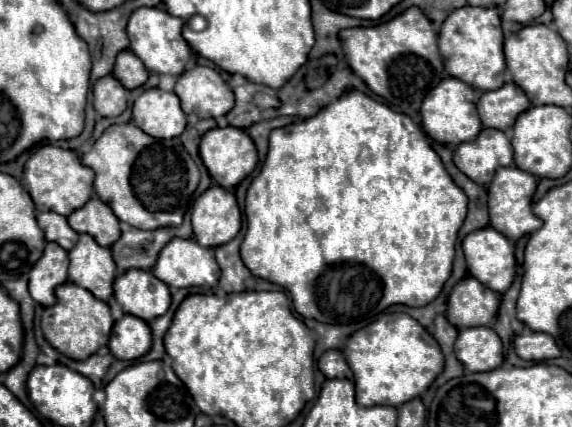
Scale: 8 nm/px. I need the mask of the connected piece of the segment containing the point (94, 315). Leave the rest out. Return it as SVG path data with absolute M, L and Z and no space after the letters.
M71 281L57 287L57 299L57 305L47 307L41 317L43 335L57 351L71 359L87 359L93 353L97 353L99 347L107 345L113 327L113 317L105 301L99 301L97 297L93 297L91 291Z

